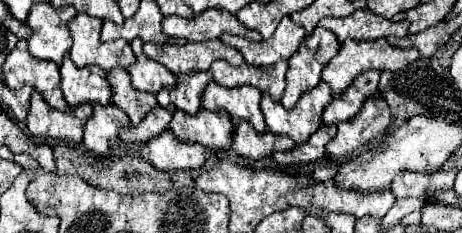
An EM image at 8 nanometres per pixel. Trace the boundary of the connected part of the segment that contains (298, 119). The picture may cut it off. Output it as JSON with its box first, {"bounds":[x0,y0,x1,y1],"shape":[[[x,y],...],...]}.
{"bounds":[261,82,333,144],"shape":[[[319,82],[317,88],[305,92],[293,110],[285,110],[279,102],[273,102],[269,94],[261,98],[261,110],[267,120],[267,128],[273,134],[291,136],[297,144],[305,144],[319,128],[323,110],[333,100],[333,92],[325,82]]]}

